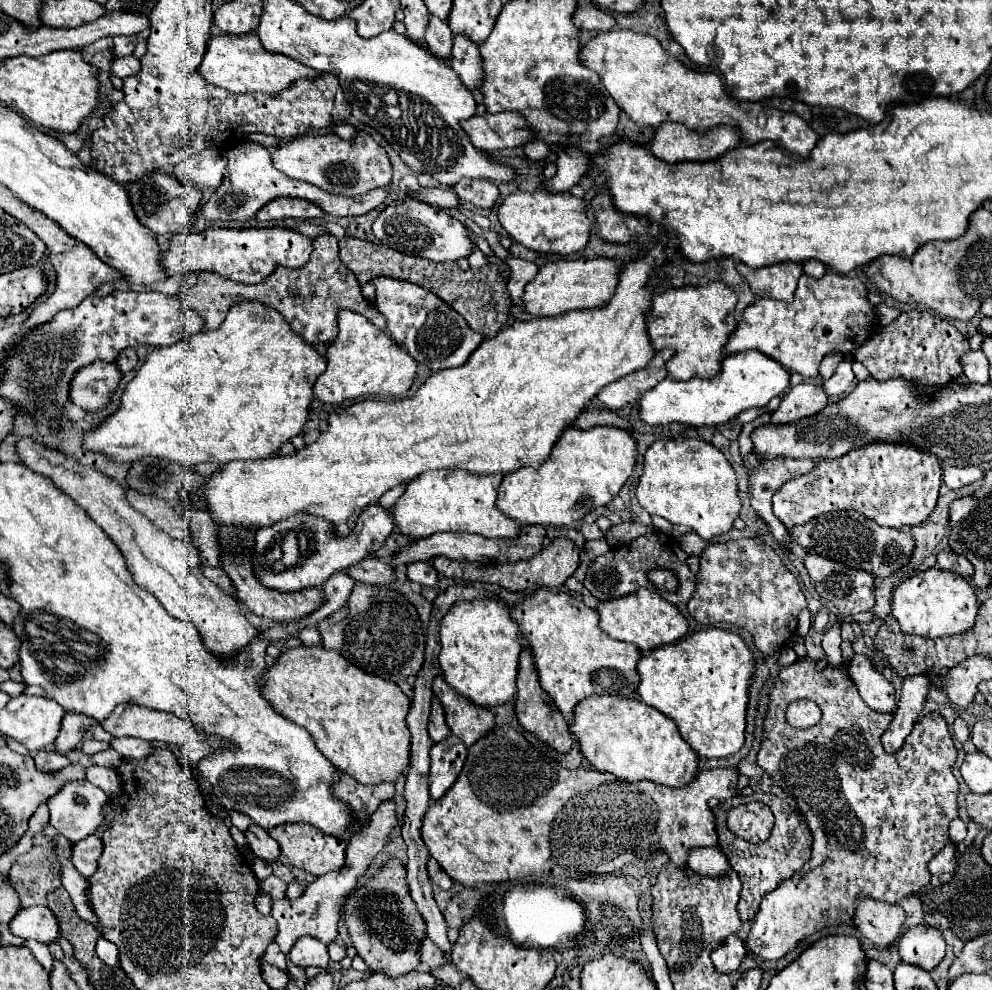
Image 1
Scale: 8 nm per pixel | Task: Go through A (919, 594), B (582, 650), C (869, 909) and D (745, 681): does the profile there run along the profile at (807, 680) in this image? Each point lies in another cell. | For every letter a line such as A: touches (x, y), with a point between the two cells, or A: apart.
A: apart
B: apart
C: touches (872, 899)
D: apart

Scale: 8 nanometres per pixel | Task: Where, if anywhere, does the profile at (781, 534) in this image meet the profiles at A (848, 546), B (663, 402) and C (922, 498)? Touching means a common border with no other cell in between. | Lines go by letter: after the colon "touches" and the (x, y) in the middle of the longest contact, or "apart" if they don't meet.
A: touches (792, 537)
B: apart
C: touches (777, 491)

